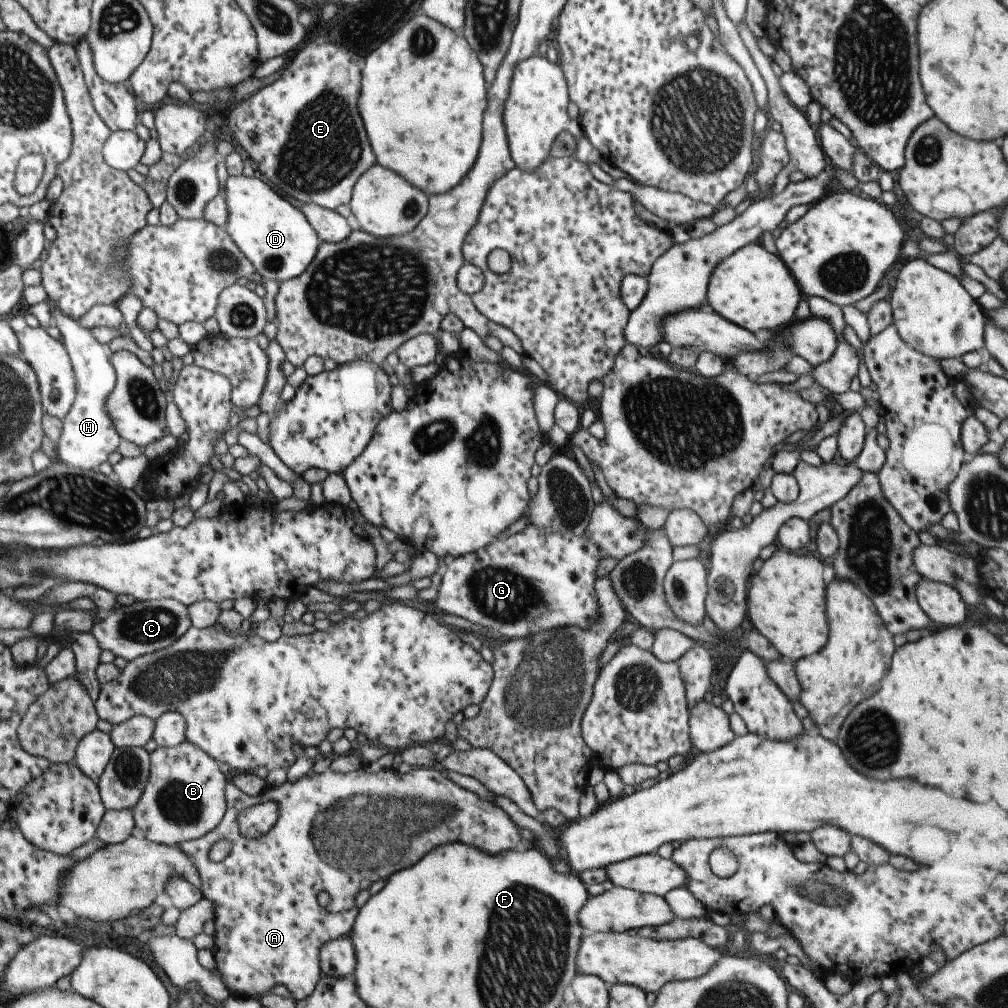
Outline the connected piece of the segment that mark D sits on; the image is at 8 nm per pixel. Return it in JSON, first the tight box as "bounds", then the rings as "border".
{"bounds":[220,174,320,282],"border":[[[228,174],[223,182],[220,191],[227,204],[225,232],[255,272],[277,282],[301,274],[313,260],[320,242],[305,216],[255,176]]]}

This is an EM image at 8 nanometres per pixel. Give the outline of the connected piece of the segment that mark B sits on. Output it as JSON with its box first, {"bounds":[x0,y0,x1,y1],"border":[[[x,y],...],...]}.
{"bounds":[131,741,225,846],"border":[[[183,741],[172,747],[156,747],[149,753],[145,788],[131,809],[134,825],[155,844],[173,846],[203,836],[217,826],[225,812],[225,778],[219,764],[203,750]]]}

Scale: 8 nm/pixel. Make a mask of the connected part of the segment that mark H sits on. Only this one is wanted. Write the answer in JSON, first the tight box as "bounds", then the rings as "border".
{"bounds":[43,298,122,471],"border":[[[45,298],[43,300],[49,308],[51,324],[57,327],[62,338],[62,345],[67,352],[71,368],[76,380],[76,395],[69,412],[62,418],[62,428],[59,440],[54,445],[56,459],[69,466],[85,471],[97,471],[98,466],[106,462],[107,456],[117,450],[122,438],[113,428],[112,418],[107,416],[105,400],[107,394],[115,386],[115,370],[111,366],[111,350],[107,344],[97,342],[89,329],[78,326],[73,319],[62,314],[55,308],[55,304]]]}

